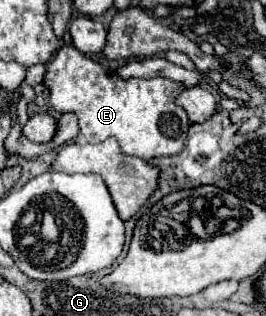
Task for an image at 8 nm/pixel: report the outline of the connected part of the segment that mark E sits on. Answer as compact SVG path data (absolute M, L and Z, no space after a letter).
M62 45L44 75L44 85L50 91L48 101L52 109L74 113L80 133L88 143L102 143L108 137L116 137L126 155L144 161L176 155L184 149L190 121L186 111L174 103L184 87L170 79L120 79L114 69L104 67L74 45Z

